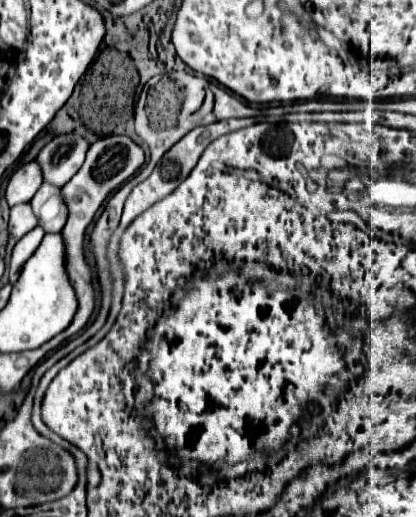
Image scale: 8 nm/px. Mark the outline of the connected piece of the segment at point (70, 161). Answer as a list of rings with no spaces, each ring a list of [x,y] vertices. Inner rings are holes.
[[[75,132],[55,136],[37,156],[43,170],[43,180],[59,188],[65,186],[65,182],[71,180],[71,176],[81,168],[87,150],[89,142]]]

